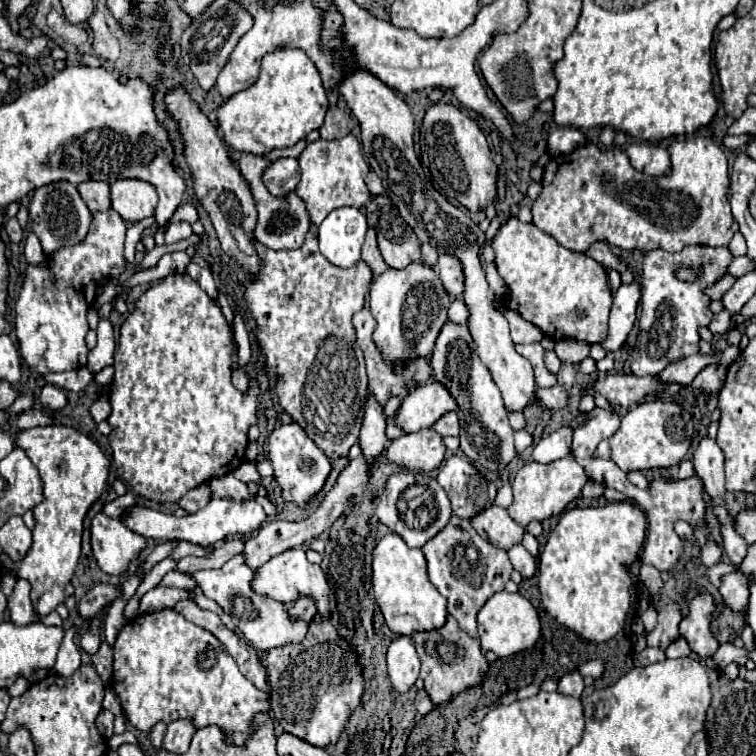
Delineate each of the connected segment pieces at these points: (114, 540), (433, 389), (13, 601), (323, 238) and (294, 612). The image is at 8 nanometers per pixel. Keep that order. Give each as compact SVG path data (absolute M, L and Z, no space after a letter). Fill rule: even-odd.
M97 513L93 519L91 543L97 565L113 577L127 573L131 561L147 547L145 537L129 531L119 519L111 519L105 513Z
M433 381L411 391L403 399L395 419L403 433L417 433L425 427L431 427L441 415L449 411L455 411L453 397L441 383Z
M17 579L15 591L9 597L9 605L7 605L11 611L11 621L15 625L29 625L33 621L39 621L39 617L33 611L33 605L31 605L29 591L31 591L31 585L25 579Z
M341 207L331 211L319 225L319 249L323 257L337 267L353 267L361 257L361 245L367 233L367 219L361 209Z
M301 597L301 599L297 599L297 603L289 609L289 615L291 617L301 617L301 619L305 619L305 621L311 621L313 617L315 617L315 613L317 613L317 607L315 607L317 603L313 603L313 599L309 599L309 597Z

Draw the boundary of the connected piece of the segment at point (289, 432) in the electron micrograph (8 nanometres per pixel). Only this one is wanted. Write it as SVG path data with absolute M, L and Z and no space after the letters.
M287 423L277 427L269 439L269 461L275 469L275 481L283 487L283 491L287 495L283 495L285 501L293 503L293 505L305 505L325 483L331 465L329 459L325 457L325 453L305 435L303 427L297 427L297 423Z

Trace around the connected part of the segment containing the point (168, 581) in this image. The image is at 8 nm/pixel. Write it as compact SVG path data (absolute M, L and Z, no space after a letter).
M169 571L163 579L161 579L161 585L165 587L181 587L181 589L197 589L197 583L193 583L193 577L185 575L185 573L177 573L177 571Z

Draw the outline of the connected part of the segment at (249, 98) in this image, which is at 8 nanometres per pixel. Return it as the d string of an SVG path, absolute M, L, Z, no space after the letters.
M277 49L267 53L255 85L235 93L217 111L223 141L237 151L267 155L273 149L291 147L309 131L321 127L329 107L327 91L315 63L301 49Z

